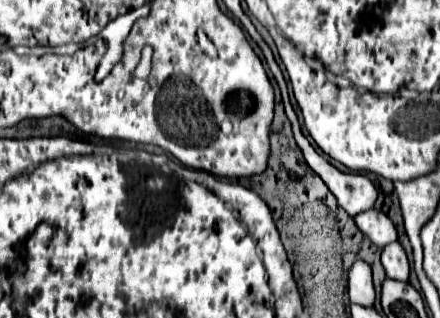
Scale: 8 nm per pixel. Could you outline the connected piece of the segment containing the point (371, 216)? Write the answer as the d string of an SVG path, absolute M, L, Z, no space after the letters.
M370 209L370 211L364 211L360 213L358 217L354 217L358 229L376 245L376 247L384 247L386 243L390 245L390 241L396 241L398 239L398 233L396 233L396 227L394 223L380 211L376 209Z

